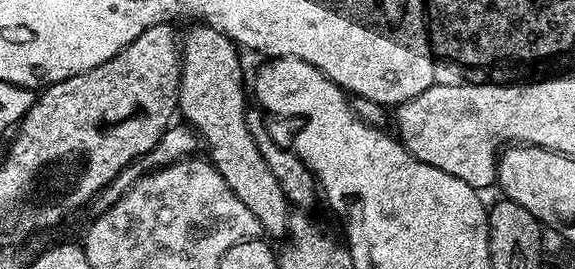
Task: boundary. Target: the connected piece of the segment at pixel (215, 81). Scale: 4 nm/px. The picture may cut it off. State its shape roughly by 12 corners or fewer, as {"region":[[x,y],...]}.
{"region":[[210,24],[179,44],[180,119],[264,235],[291,205],[247,130],[242,53]]}

